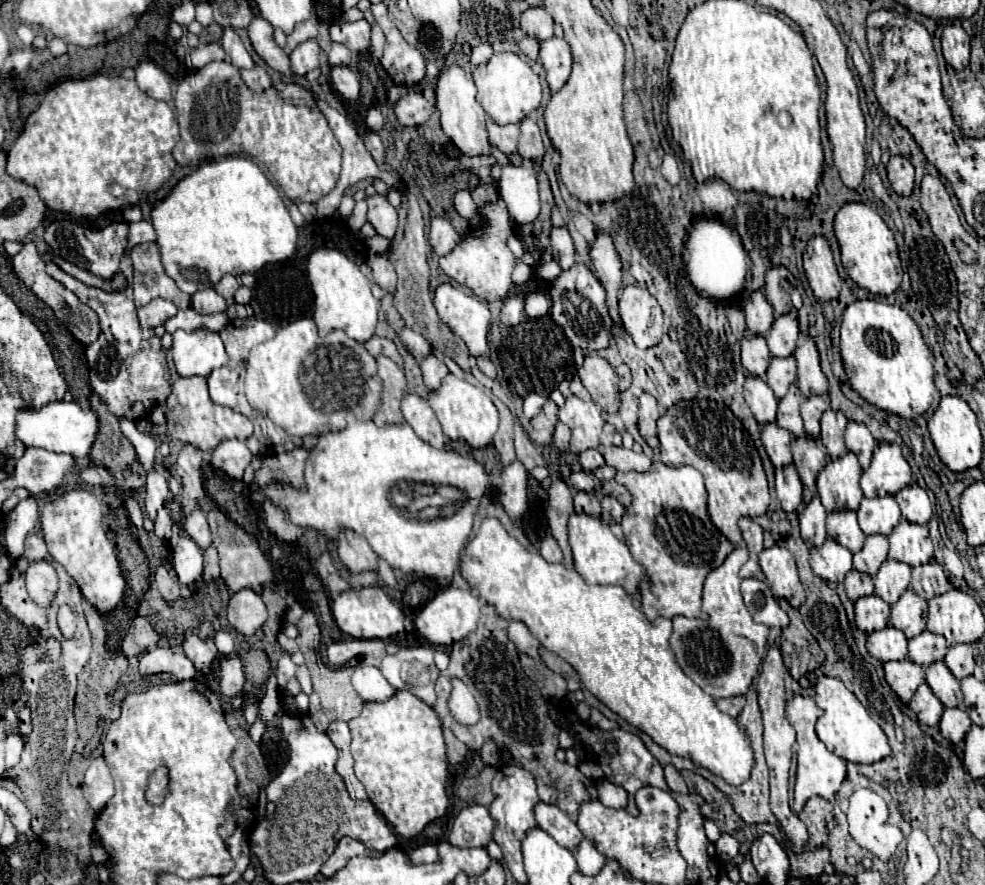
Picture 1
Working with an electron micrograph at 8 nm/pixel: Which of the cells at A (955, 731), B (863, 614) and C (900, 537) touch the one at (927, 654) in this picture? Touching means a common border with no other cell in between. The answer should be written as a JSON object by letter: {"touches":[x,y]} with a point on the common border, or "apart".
{"A":"apart","B":"apart","C":"apart"}

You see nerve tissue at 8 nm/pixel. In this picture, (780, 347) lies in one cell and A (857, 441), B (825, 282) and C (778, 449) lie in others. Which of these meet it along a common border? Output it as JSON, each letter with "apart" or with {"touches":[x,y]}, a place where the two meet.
{"A":"apart","B":"apart","C":"apart"}

